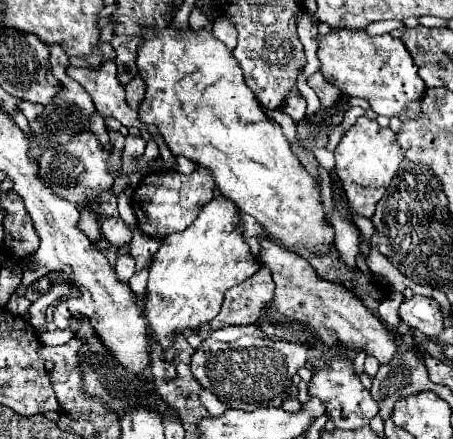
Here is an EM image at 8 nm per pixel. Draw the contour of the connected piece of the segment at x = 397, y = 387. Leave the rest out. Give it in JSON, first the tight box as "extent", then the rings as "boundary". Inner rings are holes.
{"extent":[370,323,434,419],"boundary":[[[398,323],[394,327],[394,331],[398,331],[402,335],[402,339],[406,343],[400,343],[396,355],[392,357],[390,363],[384,363],[380,365],[374,381],[372,381],[372,387],[370,387],[370,393],[374,397],[374,401],[380,405],[380,417],[382,419],[388,419],[392,409],[394,409],[394,403],[400,399],[400,397],[406,397],[406,395],[414,395],[414,393],[420,393],[420,391],[426,391],[426,389],[432,389],[434,391],[434,383],[428,379],[428,373],[426,373],[426,367],[424,367],[424,355],[418,351],[418,341],[414,337],[414,331],[406,325],[406,323]]]}

